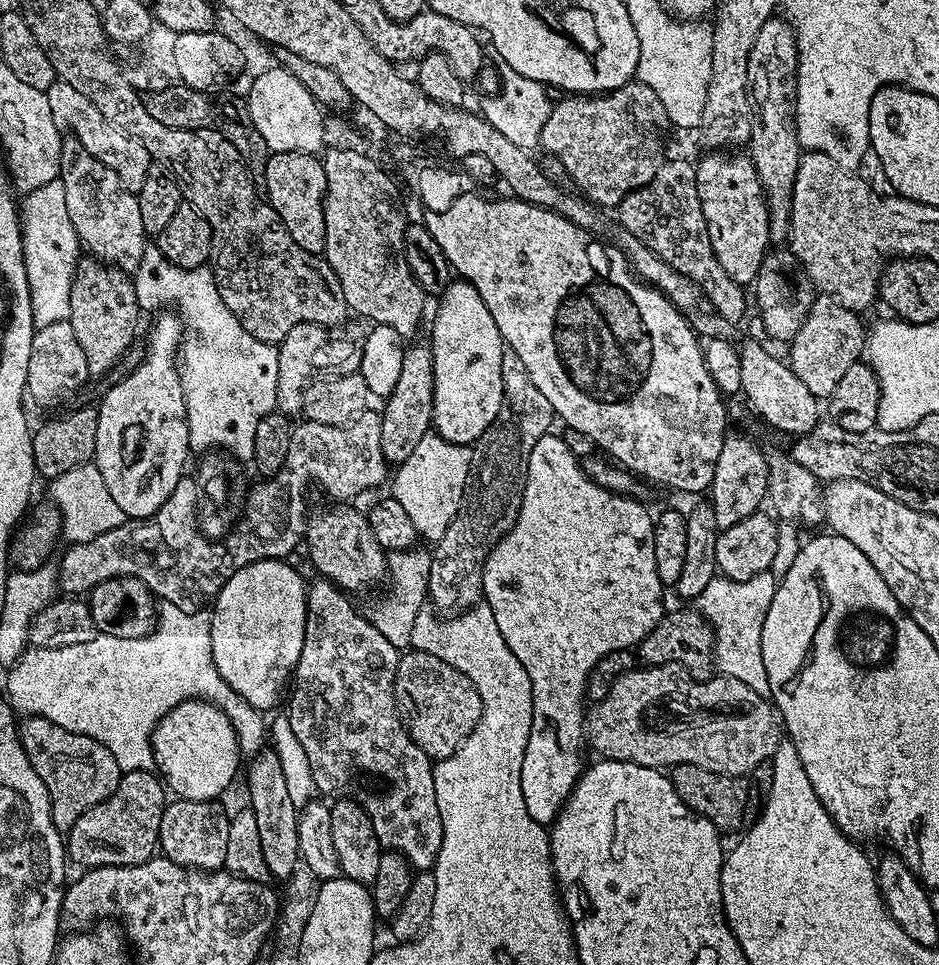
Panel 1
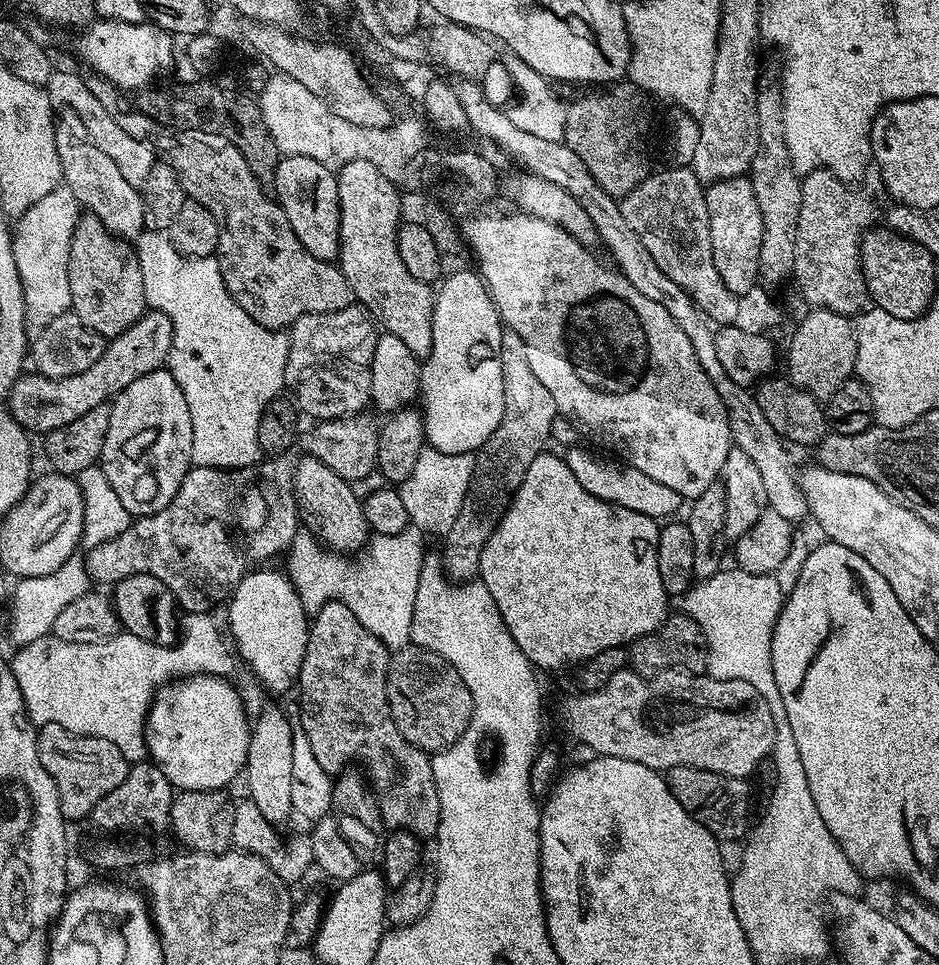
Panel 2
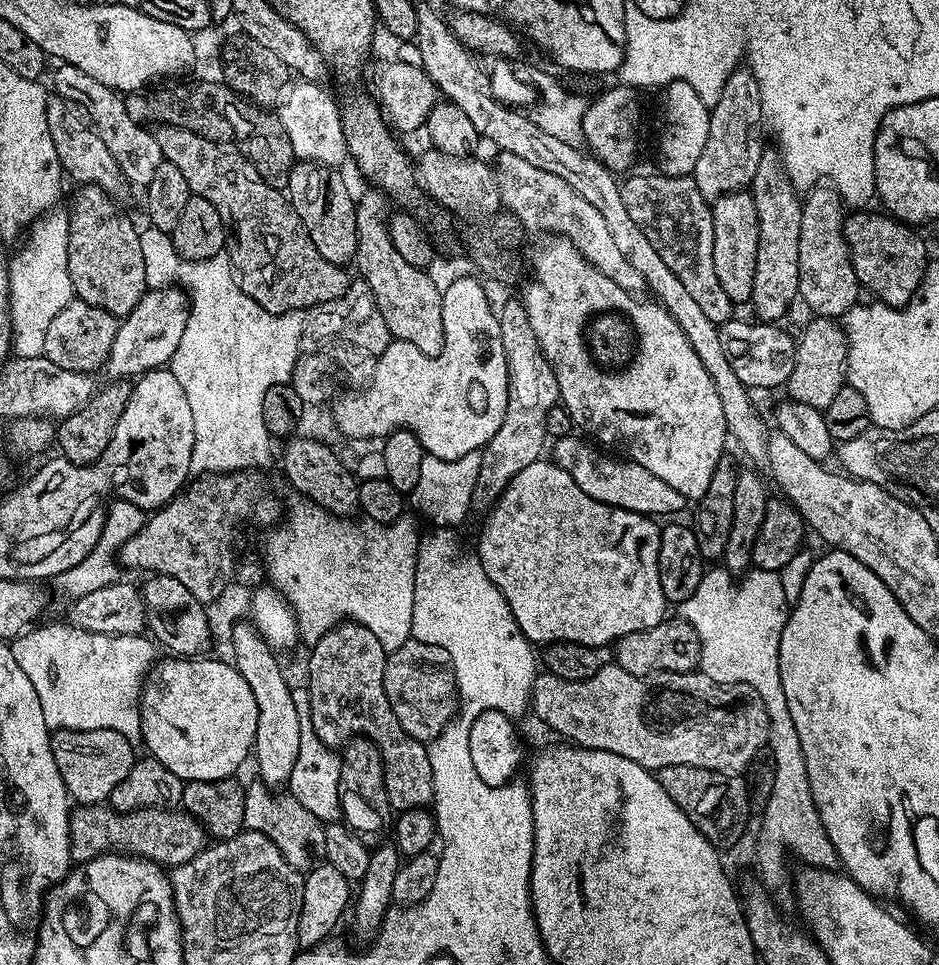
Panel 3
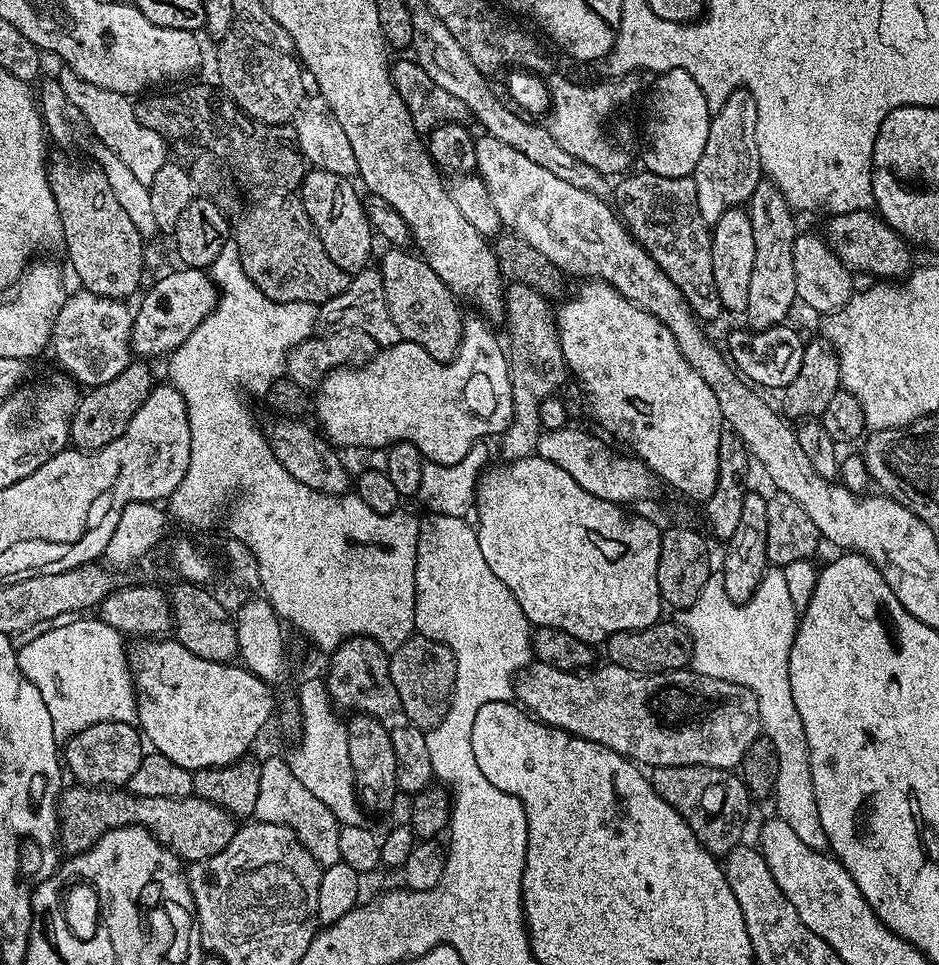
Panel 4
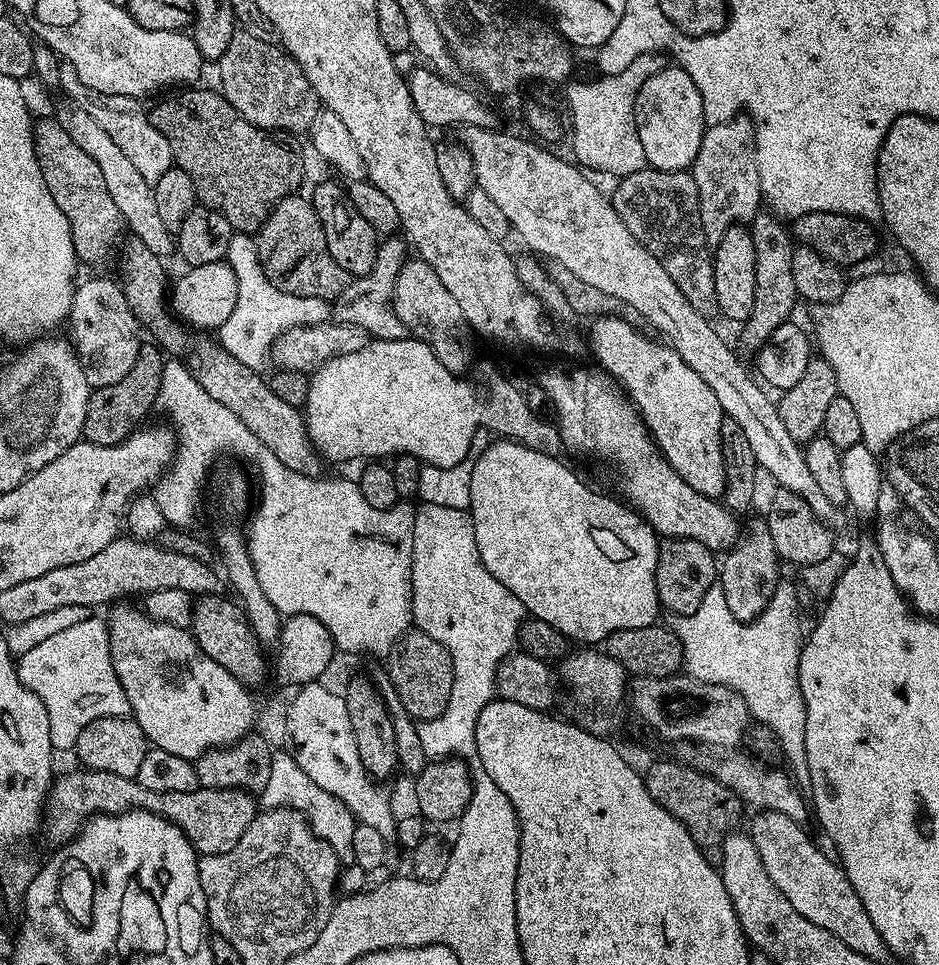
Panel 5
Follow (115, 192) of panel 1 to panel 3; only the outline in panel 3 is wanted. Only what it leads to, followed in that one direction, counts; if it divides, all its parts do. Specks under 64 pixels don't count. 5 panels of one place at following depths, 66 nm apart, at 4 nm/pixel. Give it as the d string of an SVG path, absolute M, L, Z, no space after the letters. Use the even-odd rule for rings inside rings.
M52 94L46 102L46 126L50 130L50 138L54 138L54 150L58 150L61 169L68 172L77 181L77 185L97 184L99 188L113 190L122 184L120 167L116 160L106 150L102 138L92 127L92 121L88 119L88 113L74 102L66 98Z

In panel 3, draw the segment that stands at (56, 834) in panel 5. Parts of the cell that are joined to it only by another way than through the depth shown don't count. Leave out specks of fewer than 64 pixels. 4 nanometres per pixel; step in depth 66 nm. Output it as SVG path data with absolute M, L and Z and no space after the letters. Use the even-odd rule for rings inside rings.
M103 803L85 804L73 807L68 817L68 845L72 864L76 866L82 866L109 850L124 849L161 866L185 864L204 851L204 838L206 829L196 817L183 810L169 810L164 806L139 808L137 812L117 812Z

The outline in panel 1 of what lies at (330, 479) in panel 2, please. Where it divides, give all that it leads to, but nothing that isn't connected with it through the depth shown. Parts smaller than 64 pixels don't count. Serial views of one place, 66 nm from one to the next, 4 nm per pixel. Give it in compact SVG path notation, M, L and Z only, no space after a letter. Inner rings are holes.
M340 502L329 512L309 515L306 529L306 548L312 564L323 579L332 581L345 593L360 592L363 588L372 588L381 579L385 579L388 562L386 549L374 538L370 522L363 511L355 512L352 506Z

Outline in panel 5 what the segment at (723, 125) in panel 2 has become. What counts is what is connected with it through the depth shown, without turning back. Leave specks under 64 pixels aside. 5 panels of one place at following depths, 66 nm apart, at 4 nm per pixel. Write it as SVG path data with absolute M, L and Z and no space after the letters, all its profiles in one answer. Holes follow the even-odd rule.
M741 114L726 122L707 125L702 146L698 146L696 161L690 171L698 186L704 238L714 246L728 228L733 228L735 224L747 225L762 208L756 161L756 129L752 126L752 117Z

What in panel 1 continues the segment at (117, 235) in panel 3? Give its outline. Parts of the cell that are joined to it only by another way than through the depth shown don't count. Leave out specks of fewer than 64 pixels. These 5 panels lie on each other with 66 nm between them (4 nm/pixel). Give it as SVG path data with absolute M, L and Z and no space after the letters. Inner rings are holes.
M84 258L76 265L74 282L70 286L70 314L74 334L82 342L88 371L93 377L108 372L128 352L136 336L136 323L142 313L136 301L133 277L120 268L105 266L98 260Z

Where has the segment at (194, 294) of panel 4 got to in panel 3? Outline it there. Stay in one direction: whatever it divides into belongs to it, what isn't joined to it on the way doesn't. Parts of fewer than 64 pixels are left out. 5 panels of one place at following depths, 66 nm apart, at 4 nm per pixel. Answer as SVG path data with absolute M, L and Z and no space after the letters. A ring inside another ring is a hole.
M156 286L145 292L138 306L130 310L128 316L123 317L117 323L116 337L112 343L112 352L108 355L106 372L112 378L139 378L145 372L160 370L171 361L174 350L178 350L178 342L182 342L182 330L186 330L188 313L190 311L190 300L187 295L179 292L176 286Z

